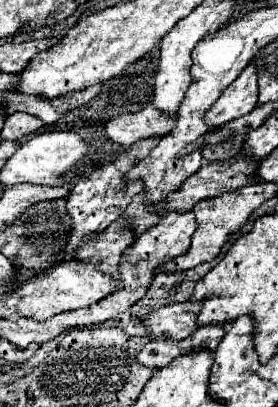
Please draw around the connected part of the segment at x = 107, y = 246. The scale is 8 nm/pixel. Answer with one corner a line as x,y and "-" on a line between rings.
144,193
136,195
128,205
128,209
124,211
124,215
116,219
116,223
112,223
112,227
108,227
108,231
104,231
100,239
92,239
92,243
84,243
84,247
80,247
78,259
86,263
94,263
96,267
100,267
100,271
118,277
118,265
122,253
146,229
154,227
160,219
162,215
150,213
146,209

